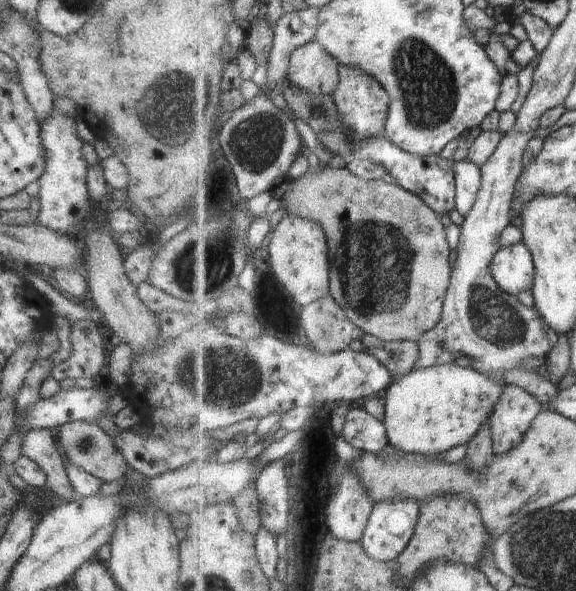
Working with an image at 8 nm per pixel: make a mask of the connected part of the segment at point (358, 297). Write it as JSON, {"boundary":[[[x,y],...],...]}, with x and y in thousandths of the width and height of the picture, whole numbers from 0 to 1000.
{"boundary":[[[564,283],[554,291],[505,306],[503,321],[491,340],[495,359],[545,371],[571,394],[571,415],[578,421],[576,499],[616,550],[670,580],[707,575],[726,579],[769,541],[790,448],[783,448],[783,415],[776,408],[766,364],[729,330],[693,310],[637,306],[602,283]]]}

